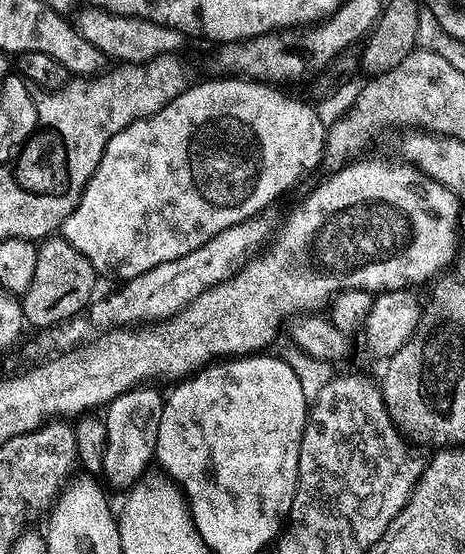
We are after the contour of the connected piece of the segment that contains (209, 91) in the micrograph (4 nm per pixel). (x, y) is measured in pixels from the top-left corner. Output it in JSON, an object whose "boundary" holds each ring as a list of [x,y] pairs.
{"boundary":[[[237,77],[213,78],[207,83],[198,83],[195,87],[194,84],[187,86],[175,99],[168,101],[164,109],[128,124],[123,131],[116,133],[106,142],[104,153],[88,185],[82,190],[76,209],[72,209],[72,213],[62,222],[60,228],[61,238],[68,240],[80,253],[84,253],[84,257],[88,257],[88,261],[94,266],[95,272],[111,271],[112,274],[119,275],[119,280],[125,281],[134,279],[140,273],[148,273],[148,269],[156,269],[156,265],[164,265],[164,261],[176,261],[192,253],[192,249],[200,249],[200,245],[216,237],[216,233],[237,223],[243,223],[246,219],[255,218],[269,203],[274,202],[292,186],[305,171],[310,171],[322,163],[328,127],[313,106],[309,107],[302,99],[293,99],[292,96],[285,95],[282,92],[285,90],[269,83],[256,83],[252,79]]]}

